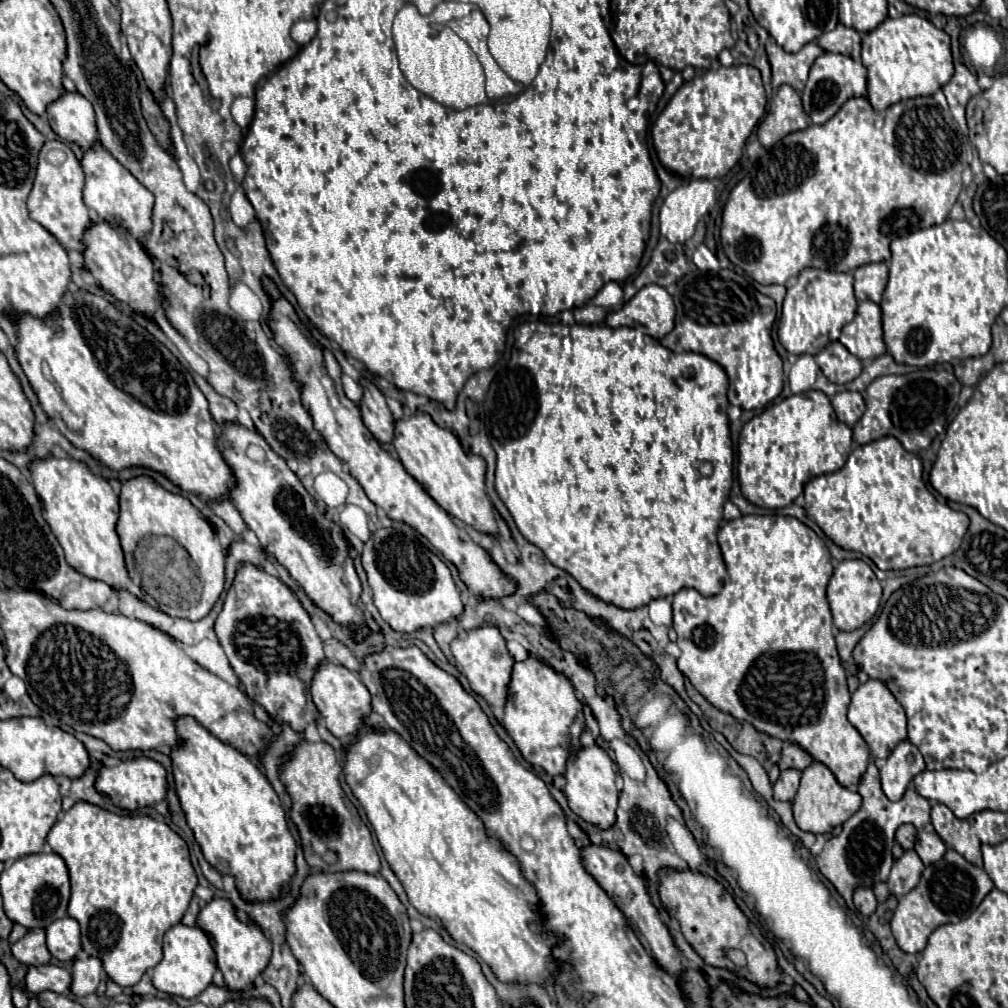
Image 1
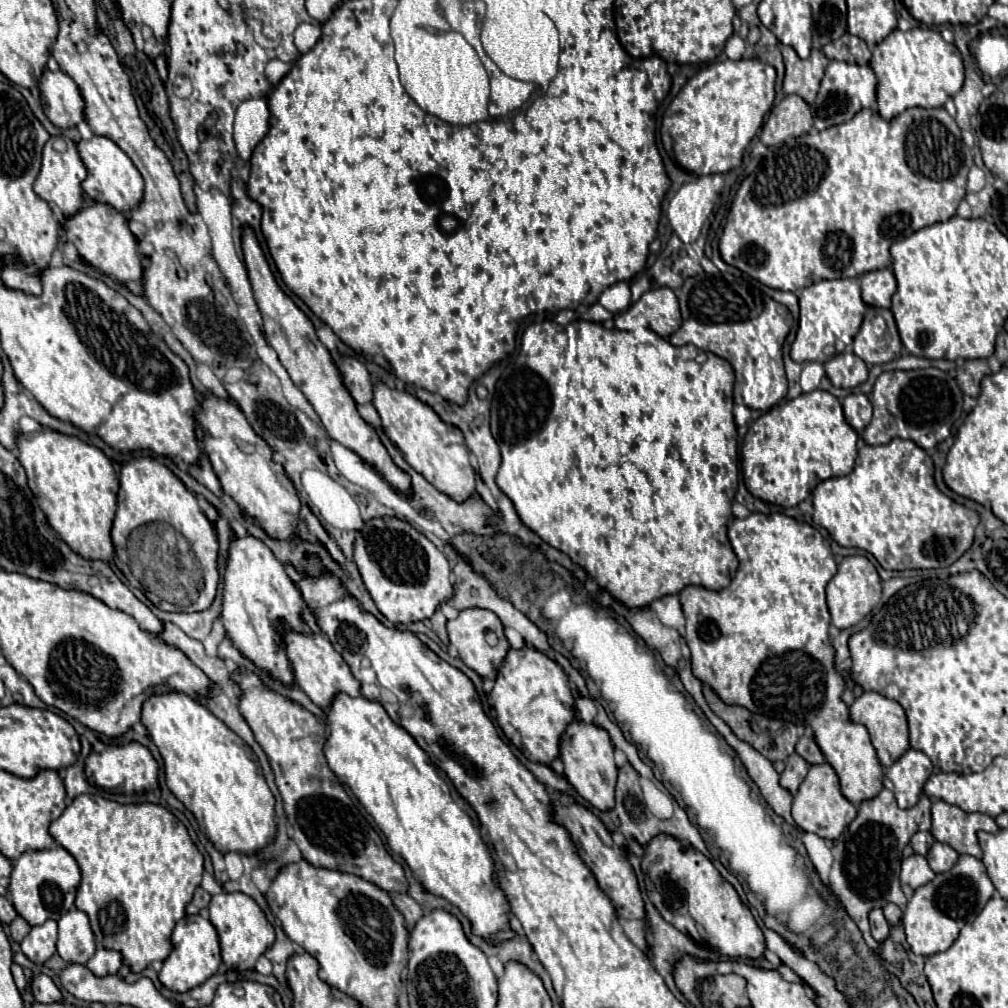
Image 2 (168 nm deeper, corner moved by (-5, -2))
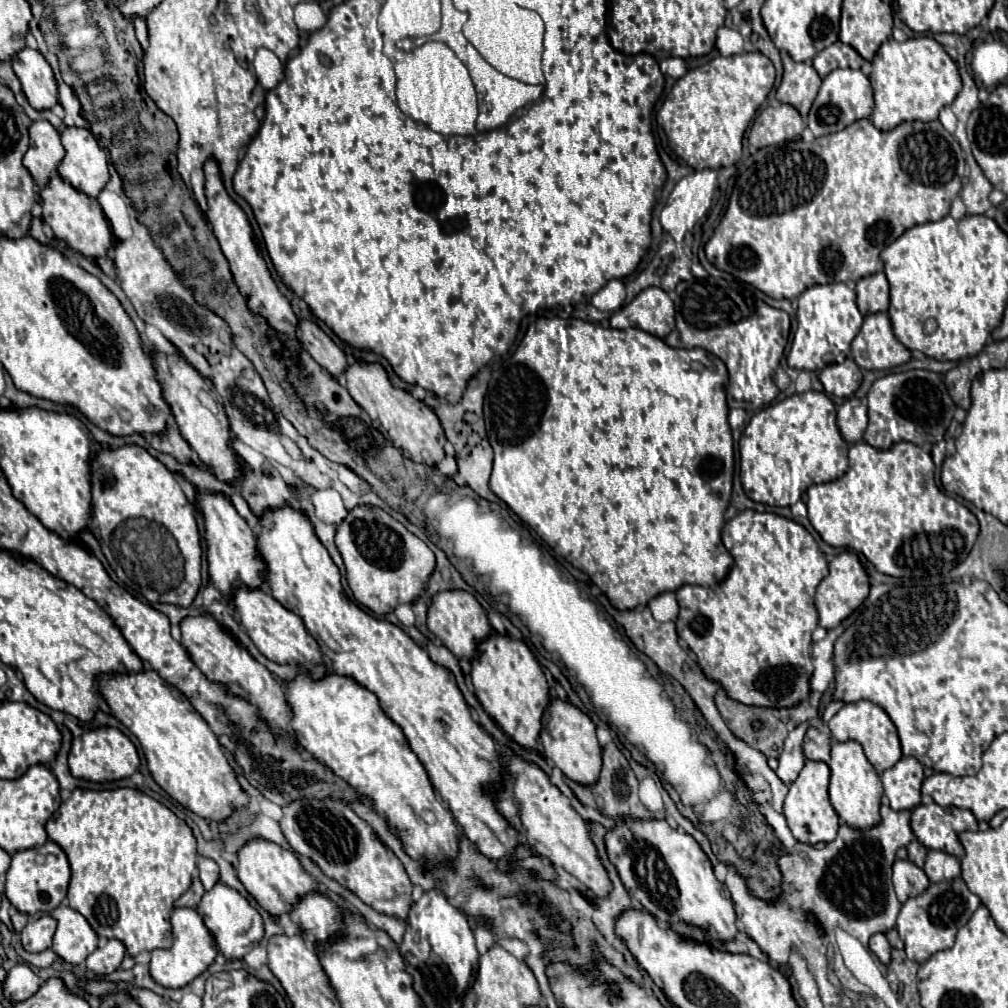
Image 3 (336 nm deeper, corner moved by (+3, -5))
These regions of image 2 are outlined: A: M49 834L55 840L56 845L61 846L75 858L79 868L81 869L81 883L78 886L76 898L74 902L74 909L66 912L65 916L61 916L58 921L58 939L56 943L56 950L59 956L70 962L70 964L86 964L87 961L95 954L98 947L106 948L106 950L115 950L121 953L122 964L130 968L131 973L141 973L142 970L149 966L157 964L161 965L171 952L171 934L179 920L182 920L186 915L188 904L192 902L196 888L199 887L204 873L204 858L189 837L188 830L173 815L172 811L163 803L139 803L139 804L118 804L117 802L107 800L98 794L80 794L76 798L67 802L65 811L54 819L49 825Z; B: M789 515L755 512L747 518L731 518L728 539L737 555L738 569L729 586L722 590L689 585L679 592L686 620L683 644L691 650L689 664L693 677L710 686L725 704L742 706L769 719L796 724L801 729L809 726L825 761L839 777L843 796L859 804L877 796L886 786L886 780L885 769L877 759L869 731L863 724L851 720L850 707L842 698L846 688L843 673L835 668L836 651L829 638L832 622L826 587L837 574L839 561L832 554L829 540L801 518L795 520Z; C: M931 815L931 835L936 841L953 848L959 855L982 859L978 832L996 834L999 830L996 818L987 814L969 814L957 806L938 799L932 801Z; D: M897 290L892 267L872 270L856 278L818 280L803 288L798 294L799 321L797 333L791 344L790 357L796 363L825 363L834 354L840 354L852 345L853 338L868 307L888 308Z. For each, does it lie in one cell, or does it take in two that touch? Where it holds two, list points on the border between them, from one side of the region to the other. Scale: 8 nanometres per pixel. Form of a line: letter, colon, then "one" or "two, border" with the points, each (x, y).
A: two, border (75, 908), (80, 909), (88, 918), (90, 930), (97, 947)
B: one
C: one
D: two, border (859, 278), (860, 296), (867, 307)

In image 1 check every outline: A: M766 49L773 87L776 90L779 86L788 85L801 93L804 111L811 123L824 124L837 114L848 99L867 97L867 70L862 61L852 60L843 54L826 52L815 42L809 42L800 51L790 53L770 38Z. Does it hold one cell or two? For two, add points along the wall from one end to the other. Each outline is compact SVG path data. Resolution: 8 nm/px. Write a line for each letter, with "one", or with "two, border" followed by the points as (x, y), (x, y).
A: two, border (824, 50), (811, 64), (807, 80), (801, 92)

